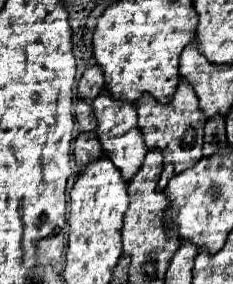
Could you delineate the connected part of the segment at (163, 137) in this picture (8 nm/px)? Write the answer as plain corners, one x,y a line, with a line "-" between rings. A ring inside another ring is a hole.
187,80
179,82
173,100
165,102
165,104
157,102
151,94
145,92
137,100
137,112
139,112
139,128
145,134
145,144
149,148
161,148
163,172
161,172
157,186
163,190
175,174
191,168
203,156
203,152
201,152
201,148
203,148
203,126
207,122
207,116
199,108
199,98
195,96
195,90
191,84
187,84

